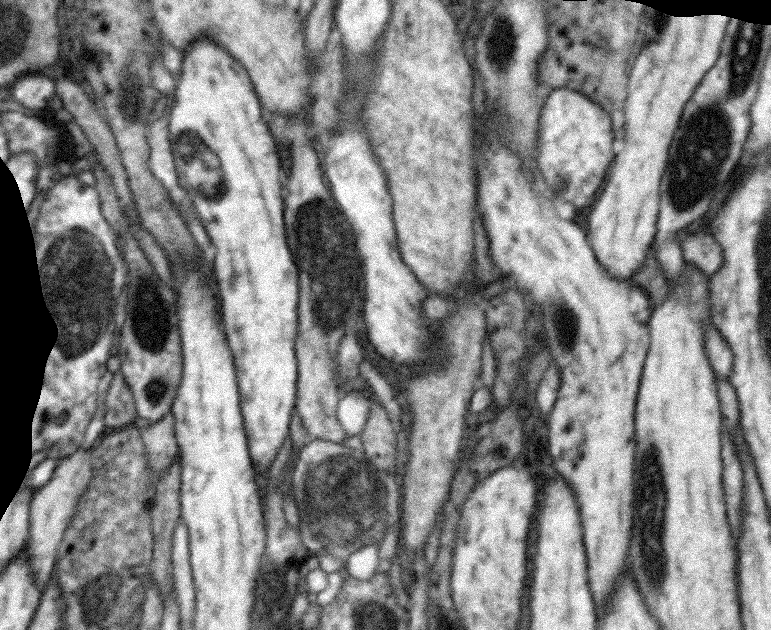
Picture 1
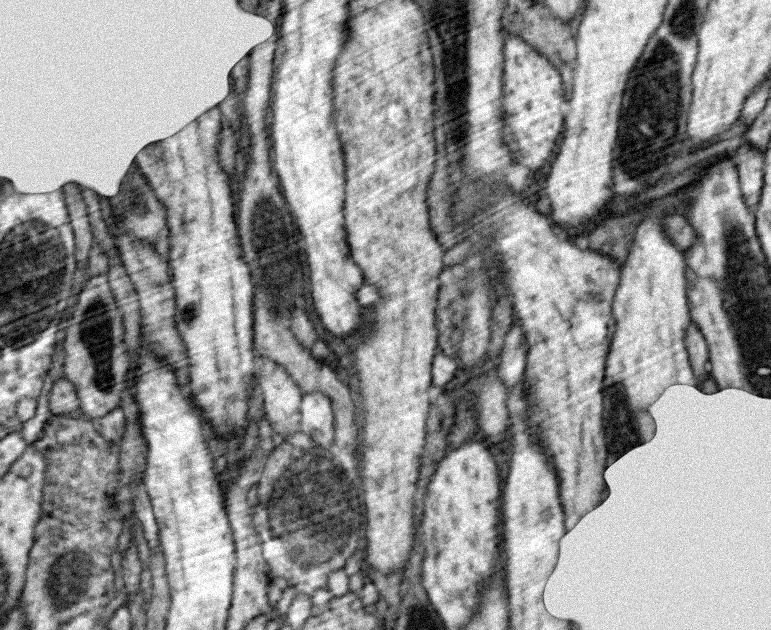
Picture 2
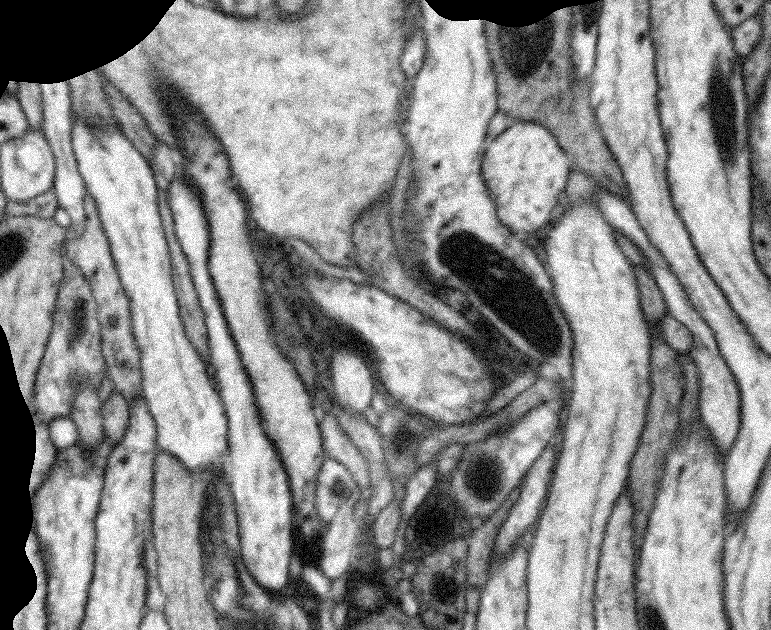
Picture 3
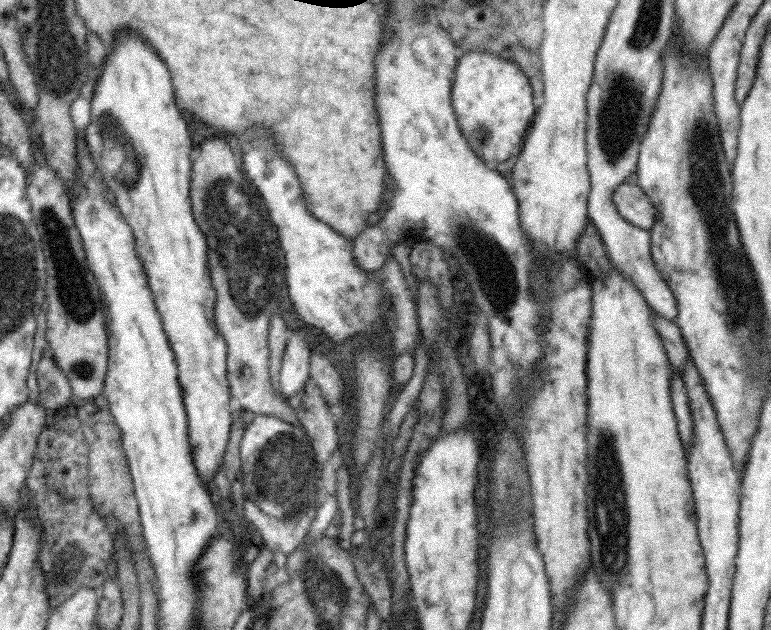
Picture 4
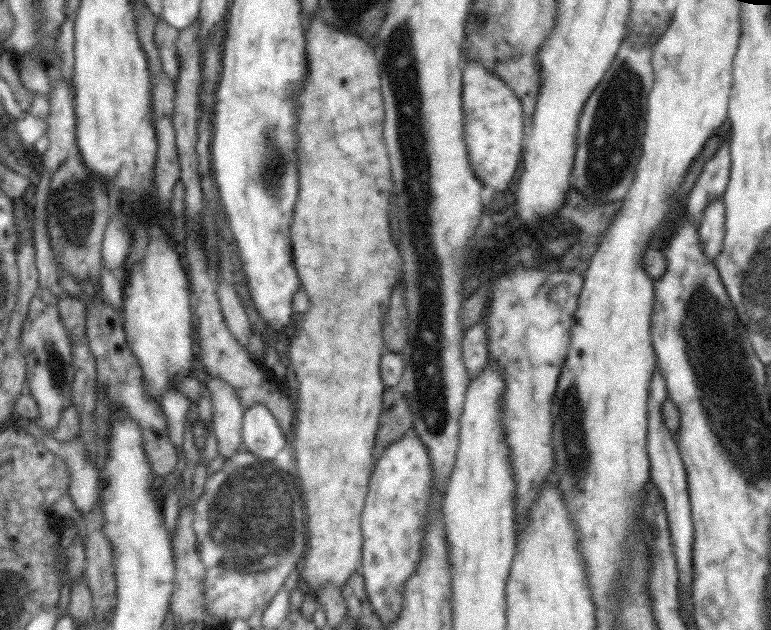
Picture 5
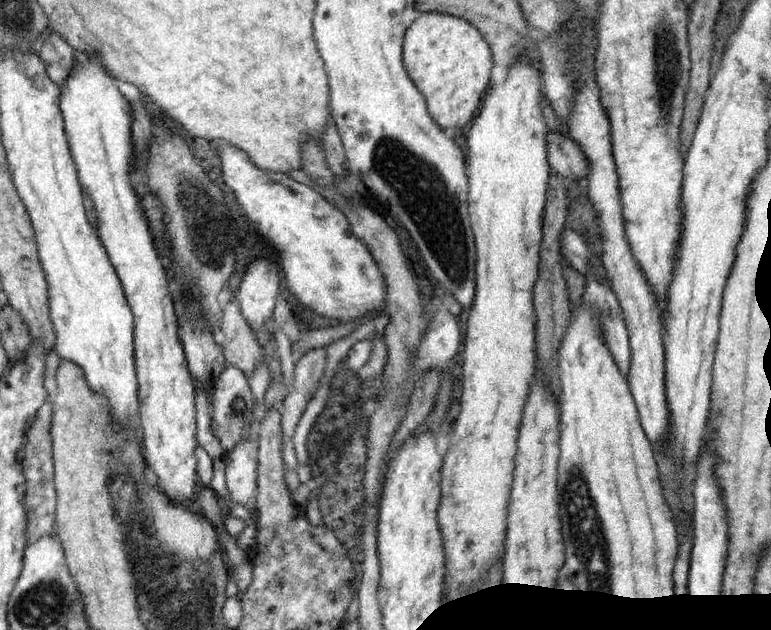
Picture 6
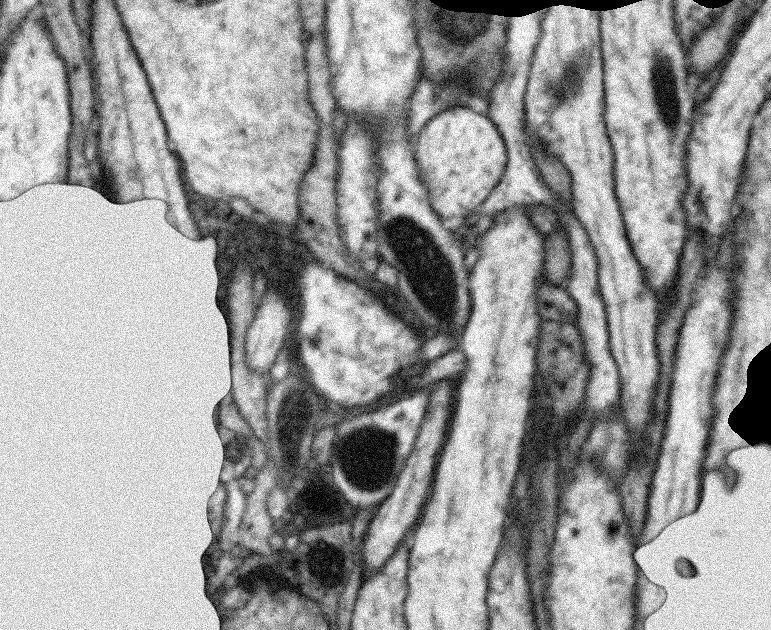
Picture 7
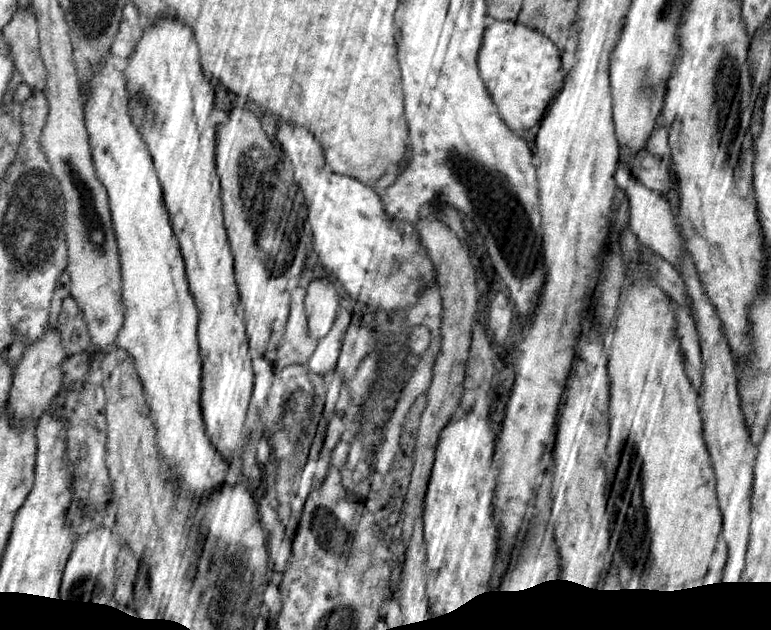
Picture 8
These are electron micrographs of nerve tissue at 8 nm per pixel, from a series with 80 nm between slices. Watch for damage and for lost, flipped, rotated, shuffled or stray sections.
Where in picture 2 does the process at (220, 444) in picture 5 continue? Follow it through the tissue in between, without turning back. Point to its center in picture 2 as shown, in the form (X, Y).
(282, 397)

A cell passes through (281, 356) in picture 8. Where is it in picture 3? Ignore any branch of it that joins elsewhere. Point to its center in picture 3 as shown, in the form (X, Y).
(338, 446)

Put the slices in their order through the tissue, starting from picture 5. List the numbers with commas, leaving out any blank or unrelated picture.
5, 2, 1, 4, 8, 6, 3, 7

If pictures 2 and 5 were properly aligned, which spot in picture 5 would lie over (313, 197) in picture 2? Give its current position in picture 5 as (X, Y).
(255, 207)

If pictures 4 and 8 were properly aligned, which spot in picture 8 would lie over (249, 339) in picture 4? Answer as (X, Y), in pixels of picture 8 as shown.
(273, 296)

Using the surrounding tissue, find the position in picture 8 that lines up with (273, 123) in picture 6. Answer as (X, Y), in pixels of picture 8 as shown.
(343, 118)

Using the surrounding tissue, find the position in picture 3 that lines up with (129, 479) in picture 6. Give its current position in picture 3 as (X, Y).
(226, 566)

